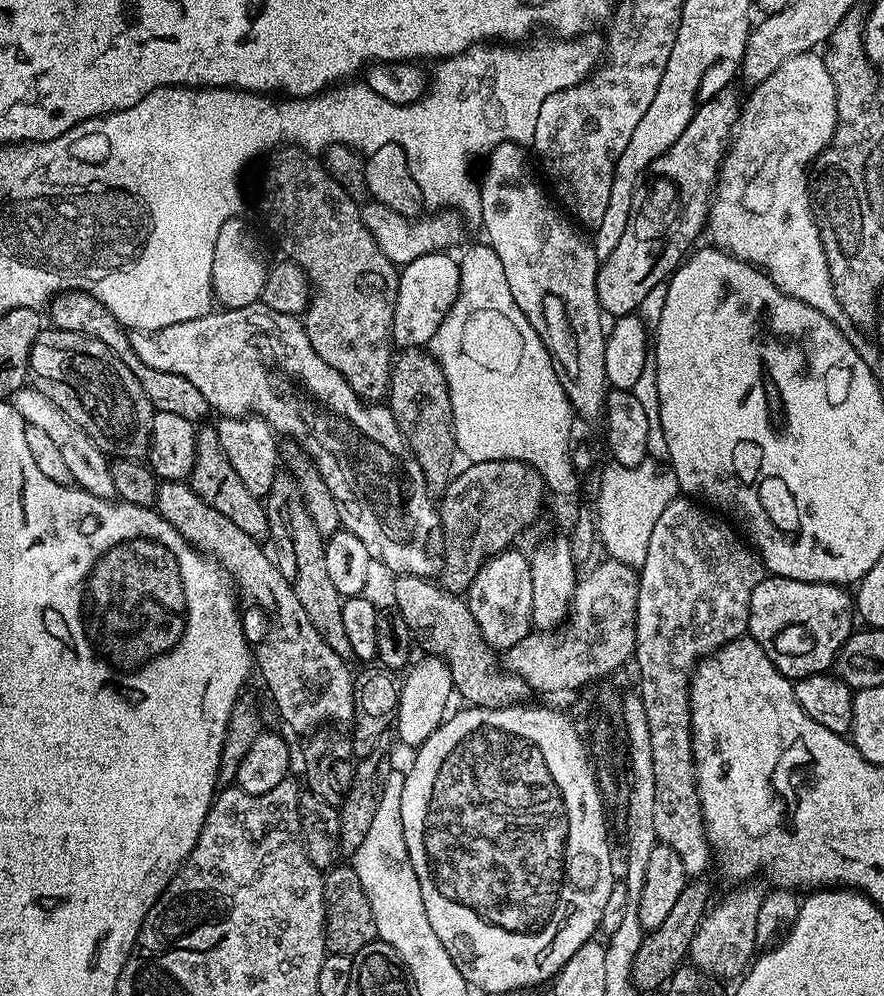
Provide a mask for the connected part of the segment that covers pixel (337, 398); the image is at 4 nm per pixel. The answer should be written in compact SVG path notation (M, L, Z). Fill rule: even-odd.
M257 302L250 306L242 306L241 308L213 310L206 313L205 316L182 318L174 326L166 326L162 330L132 332L130 339L134 354L138 354L138 358L142 358L142 362L146 362L146 366L150 366L154 370L162 370L166 374L178 374L178 378L186 378L186 382L191 382L201 392L202 398L206 398L208 407L213 413L220 412L216 414L219 414L221 417L260 416L270 425L273 432L298 445L311 458L314 466L318 466L318 474L322 474L322 479L326 481L330 494L334 494L334 502L340 508L340 523L343 531L354 534L354 538L358 538L358 542L362 542L362 546L366 546L369 561L376 563L377 560L382 567L389 568L390 571L394 572L393 574L432 578L439 573L442 567L442 556L440 553L442 545L439 544L438 538L444 538L444 530L440 526L440 509L433 493L429 492L426 486L426 480L418 466L418 462L414 458L414 454L405 445L402 434L398 430L398 422L394 418L394 414L383 403L368 403L361 400L358 394L354 394L350 382L346 382L346 378L342 378L342 374L338 374L338 370L334 370L334 366L326 366L326 362L322 362L322 358L318 358L314 346L310 346L310 338L306 338L306 330L303 323L297 317L290 314L278 314L274 310L270 310L262 302ZM360 520L362 520L362 524L368 522L370 526L386 526L386 528L392 526L400 534L396 534L396 542L390 544L390 548L388 548L388 542L382 548L374 548L374 544L370 544L366 540L366 536L362 534Z

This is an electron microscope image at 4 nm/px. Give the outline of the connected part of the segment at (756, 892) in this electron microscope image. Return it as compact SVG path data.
M748 882L733 888L736 889L717 908L715 905L705 915L704 921L696 927L692 939L691 963L701 972L717 978L736 975L739 977L751 965L758 952L758 910L764 901L765 889L760 889L756 882Z

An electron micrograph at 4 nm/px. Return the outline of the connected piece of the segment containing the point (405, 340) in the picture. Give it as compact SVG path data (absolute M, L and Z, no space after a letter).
M447 251L422 254L399 269L398 302L394 306L390 337L397 349L431 345L434 334L438 334L438 326L442 326L450 306L454 306L460 289L460 265L457 257L450 255Z

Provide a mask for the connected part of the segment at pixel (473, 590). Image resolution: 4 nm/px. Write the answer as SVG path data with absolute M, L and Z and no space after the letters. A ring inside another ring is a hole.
M505 550L489 556L478 570L466 593L466 601L482 638L493 650L506 650L514 642L522 642L533 631L534 582L530 578L529 557L520 552Z

